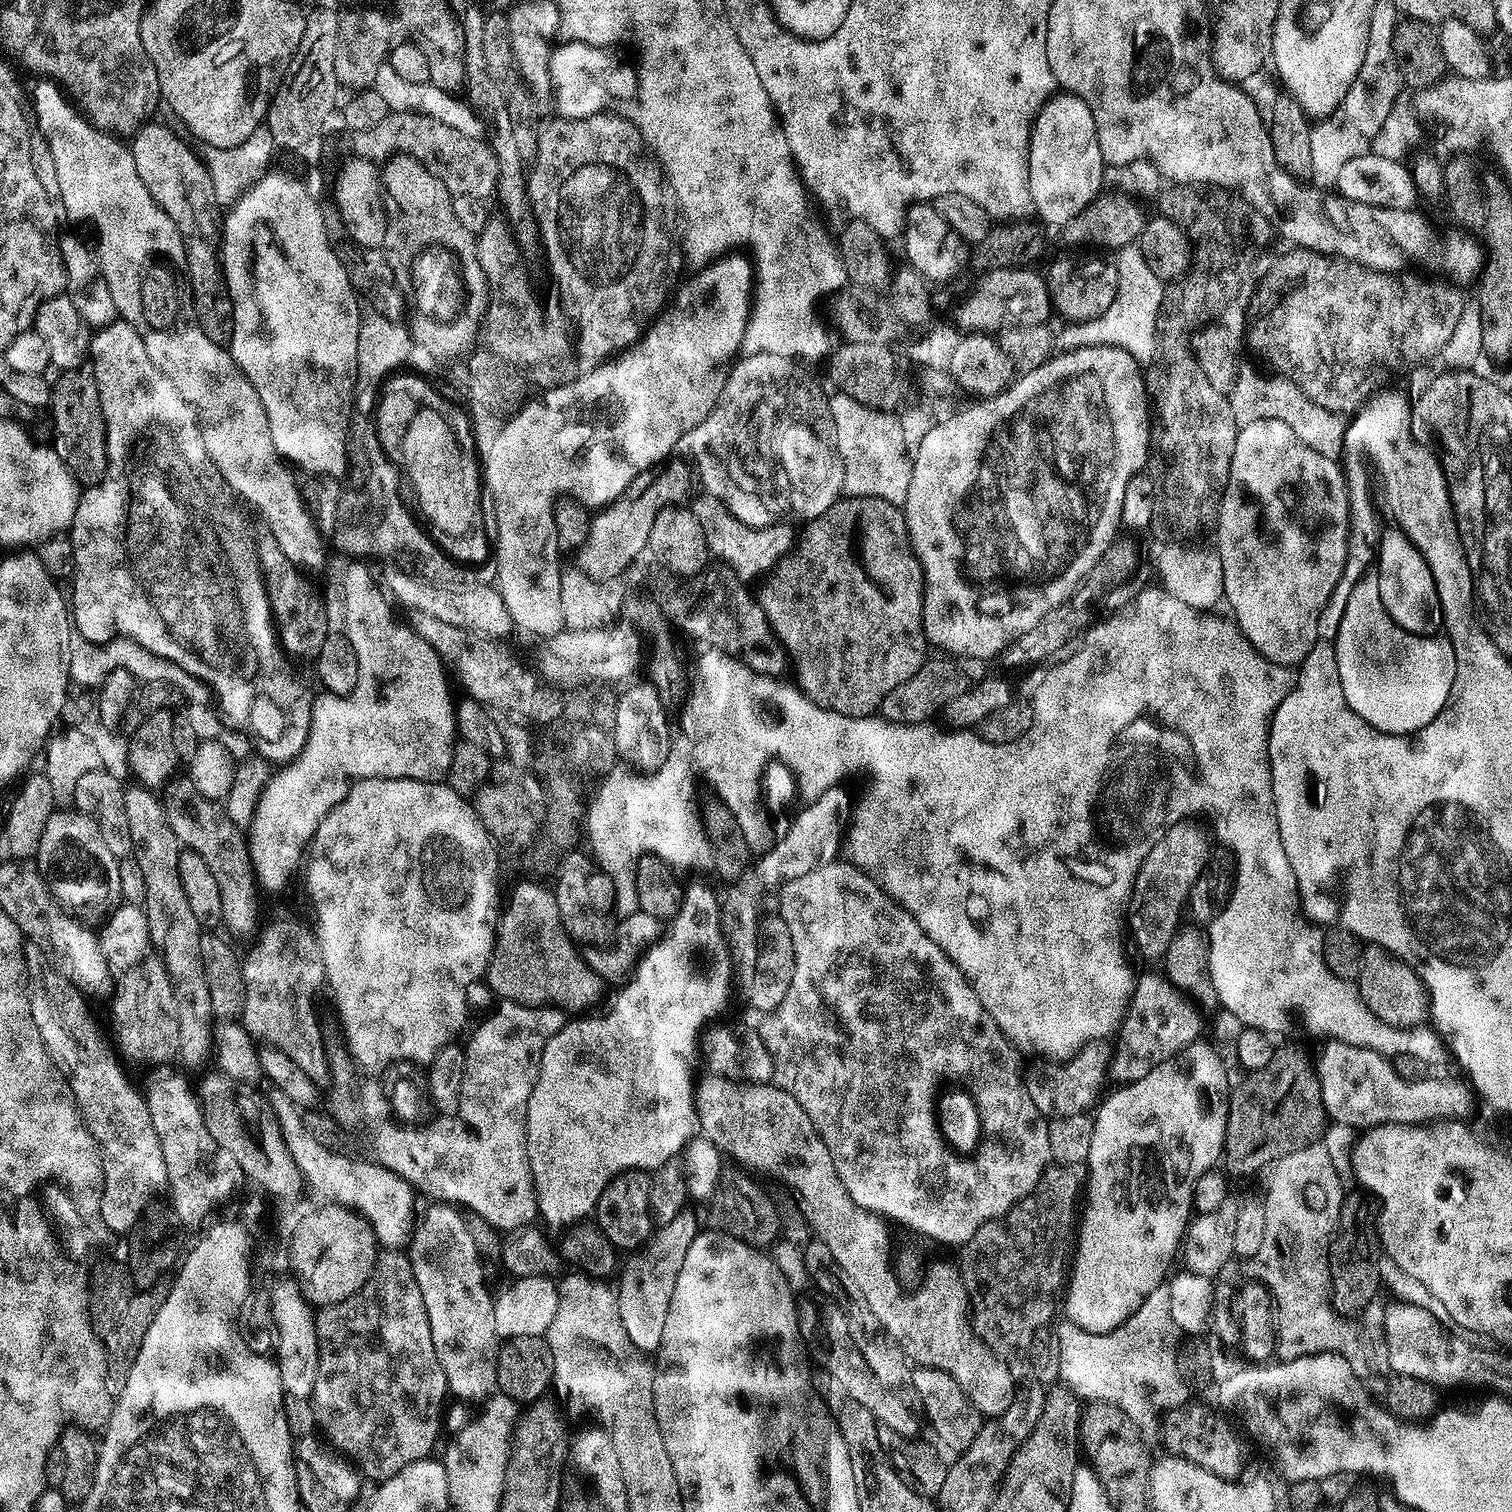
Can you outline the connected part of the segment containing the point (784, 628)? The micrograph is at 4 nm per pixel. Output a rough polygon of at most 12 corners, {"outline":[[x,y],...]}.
{"outline":[[845,495],[760,605],[807,700],[850,718],[918,674],[903,511]]}

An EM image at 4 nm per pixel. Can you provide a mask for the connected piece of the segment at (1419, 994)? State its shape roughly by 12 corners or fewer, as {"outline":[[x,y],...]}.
{"outline":[[1368,944],[1358,987],[1391,1028],[1429,1019],[1423,980],[1385,948]]}

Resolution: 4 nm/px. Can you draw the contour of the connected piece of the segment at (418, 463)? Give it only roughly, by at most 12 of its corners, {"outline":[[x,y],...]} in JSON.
{"outline":[[429,408],[406,430],[402,464],[419,515],[469,535],[482,472]]}

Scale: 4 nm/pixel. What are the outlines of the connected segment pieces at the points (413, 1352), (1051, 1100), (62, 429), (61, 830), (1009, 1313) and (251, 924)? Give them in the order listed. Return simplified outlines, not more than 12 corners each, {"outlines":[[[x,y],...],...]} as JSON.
{"outlines":[[[407,1255],[315,1317],[323,1439],[375,1482],[449,1391]],[[1091,1040],[1024,1078],[1046,1118],[1095,1109],[1114,1048]],[[96,379],[51,385],[54,447],[77,485],[99,484],[108,447]],[[46,818],[34,867],[58,907],[100,926],[120,860],[94,818]],[[1053,1163],[959,1249],[972,1328],[1053,1323],[1084,1164]],[[190,779],[162,796],[170,830],[218,886],[227,935],[255,937],[258,885],[241,825]]]}

